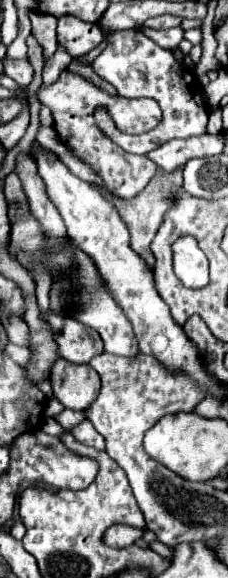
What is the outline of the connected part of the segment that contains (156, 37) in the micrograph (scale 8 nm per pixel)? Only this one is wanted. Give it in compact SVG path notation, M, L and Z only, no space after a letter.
M174 27L174 29L166 29L166 31L152 31L152 29L142 29L142 33L146 37L150 37L152 41L156 41L160 47L164 49L176 49L178 43L184 39L184 29L182 27Z

